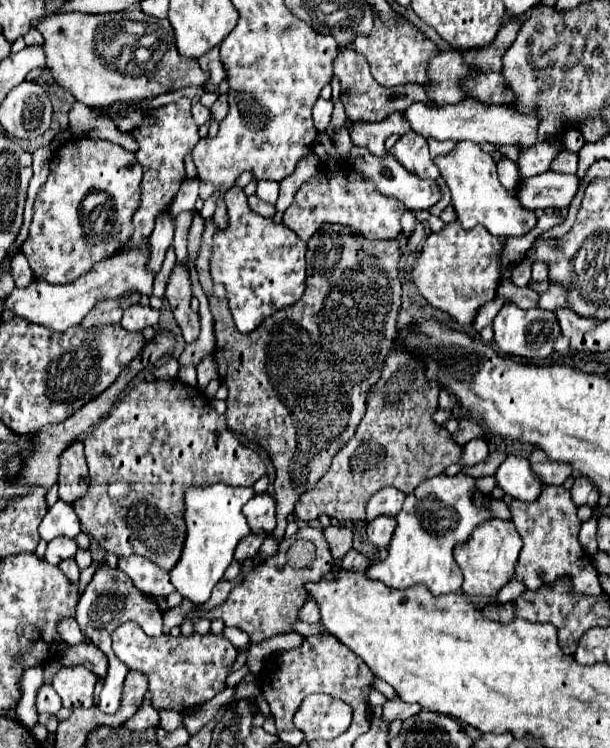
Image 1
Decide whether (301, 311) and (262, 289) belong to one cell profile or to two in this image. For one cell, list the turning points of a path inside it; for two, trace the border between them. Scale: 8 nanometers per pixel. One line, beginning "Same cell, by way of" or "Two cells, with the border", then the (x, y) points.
Two cells, with the border (254, 330), (268, 316), (275, 314), (278, 310), (291, 307), (291, 305), (294, 305), (303, 297), (307, 281), (307, 269)

